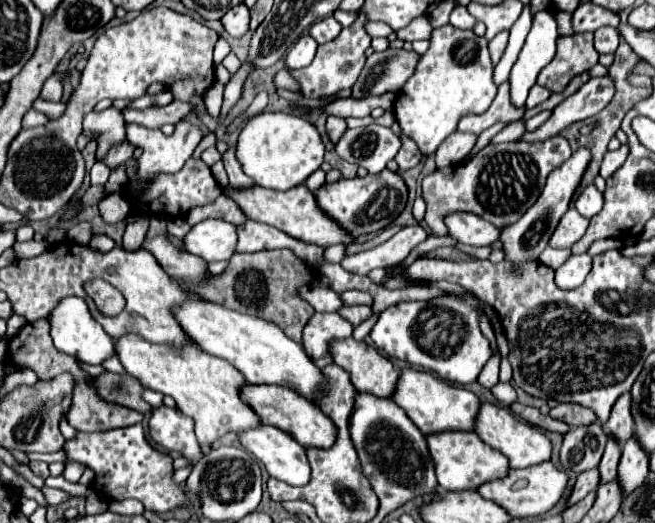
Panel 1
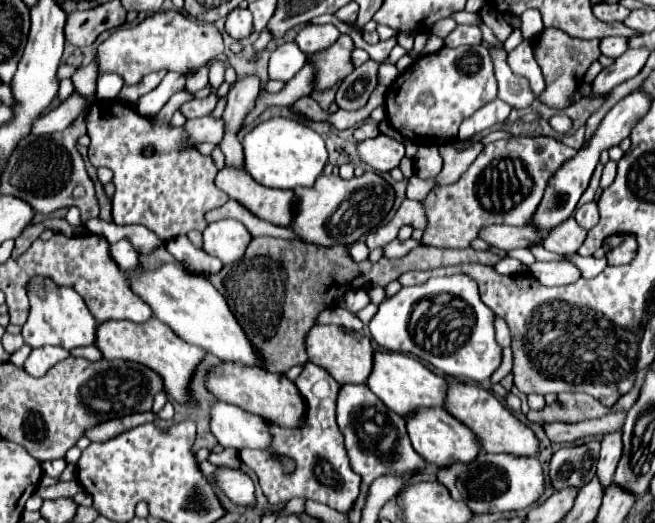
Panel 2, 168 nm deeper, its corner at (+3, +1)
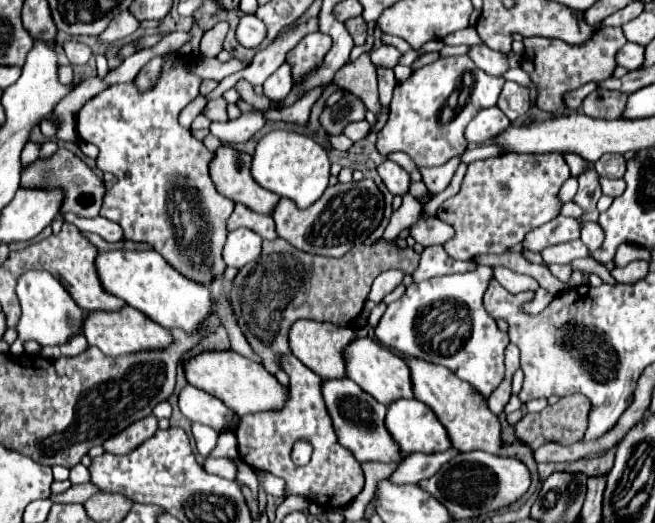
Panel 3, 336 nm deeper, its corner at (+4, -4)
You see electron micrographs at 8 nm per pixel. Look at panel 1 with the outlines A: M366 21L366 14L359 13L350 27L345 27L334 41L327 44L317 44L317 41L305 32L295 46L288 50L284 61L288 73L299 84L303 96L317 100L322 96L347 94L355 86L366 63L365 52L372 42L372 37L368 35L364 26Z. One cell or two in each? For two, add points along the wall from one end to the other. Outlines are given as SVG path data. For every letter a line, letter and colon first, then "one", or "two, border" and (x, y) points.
A: two, border (318, 44), (315, 54), (307, 66), (288, 69)

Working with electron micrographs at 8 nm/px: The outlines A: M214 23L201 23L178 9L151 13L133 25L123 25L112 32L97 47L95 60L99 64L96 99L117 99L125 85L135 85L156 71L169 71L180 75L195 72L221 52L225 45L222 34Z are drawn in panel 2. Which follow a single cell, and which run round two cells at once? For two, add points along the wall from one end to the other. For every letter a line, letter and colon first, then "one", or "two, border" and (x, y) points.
A: two, border (100, 74), (104, 71), (116, 72), (125, 84)

